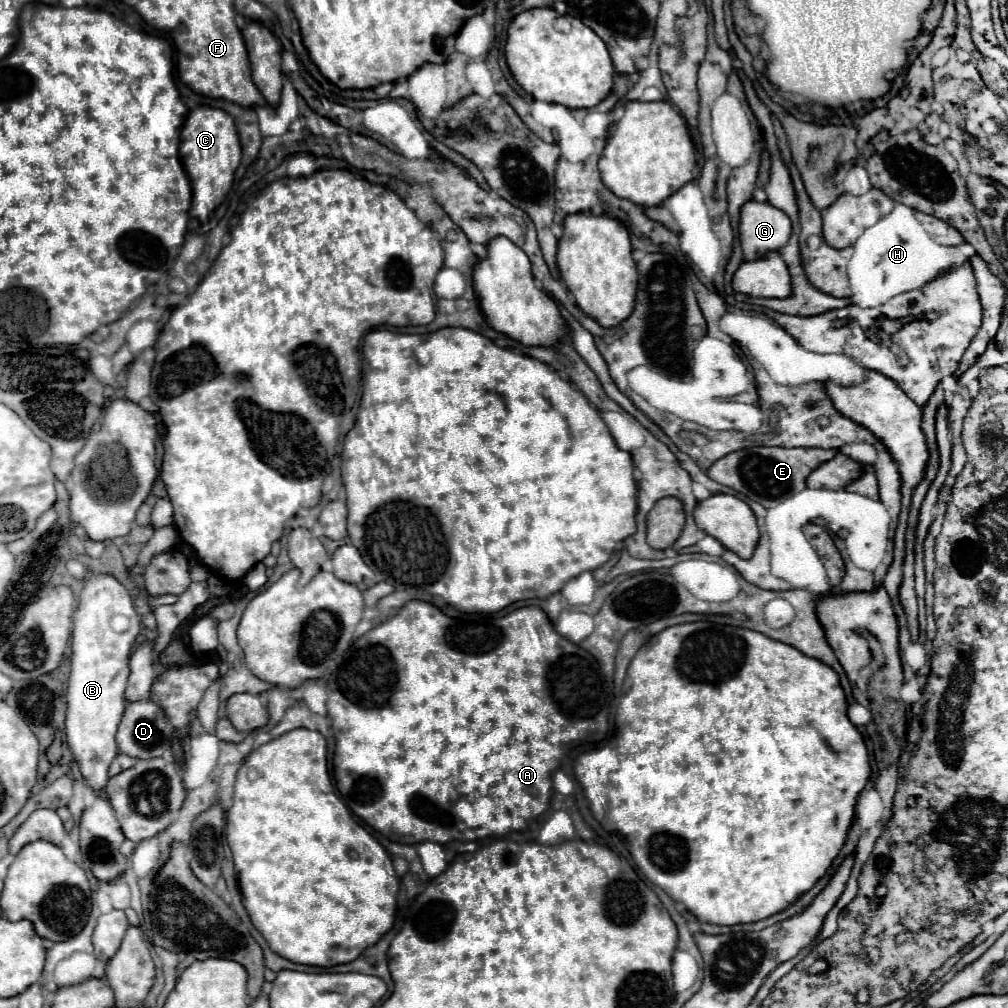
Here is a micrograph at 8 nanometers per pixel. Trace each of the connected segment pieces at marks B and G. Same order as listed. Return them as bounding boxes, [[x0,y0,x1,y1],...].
[[65,576,141,790],[739,202,791,260]]

